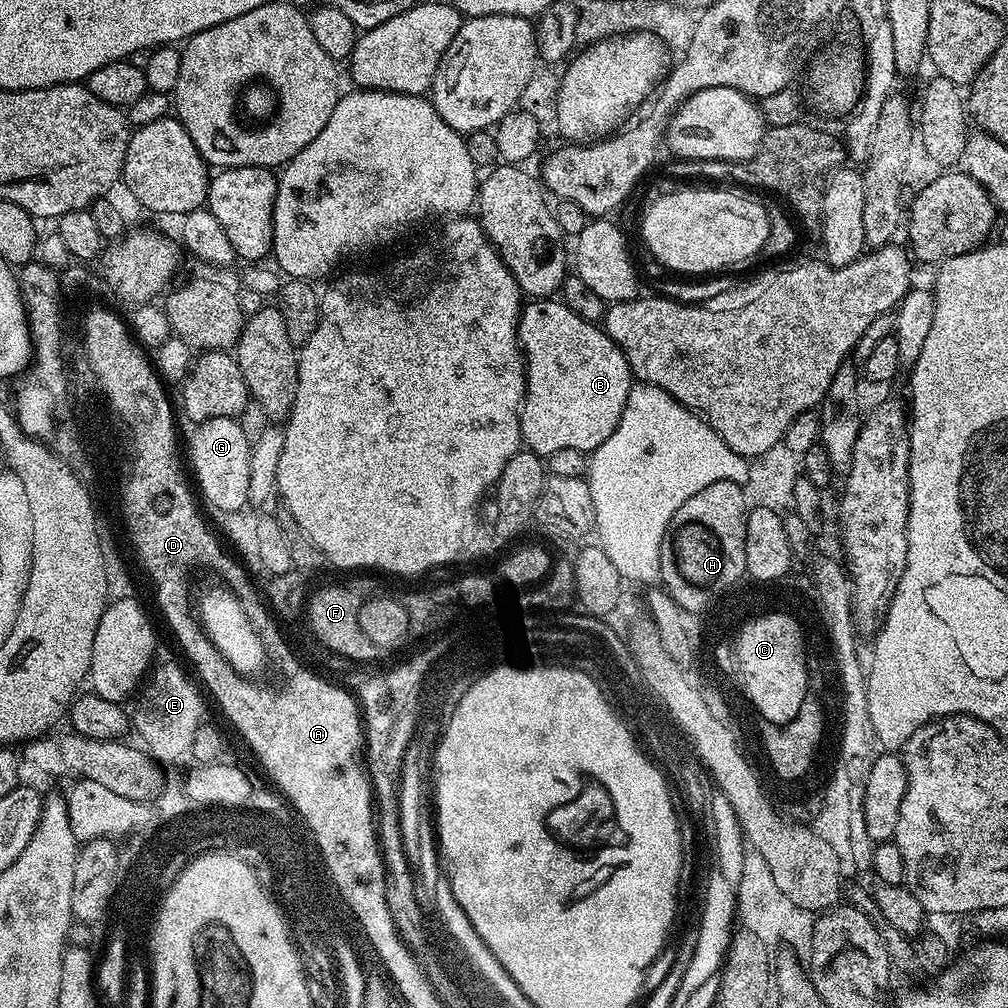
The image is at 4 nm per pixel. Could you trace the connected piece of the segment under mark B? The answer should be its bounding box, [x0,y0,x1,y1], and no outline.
[518,298,634,458]

